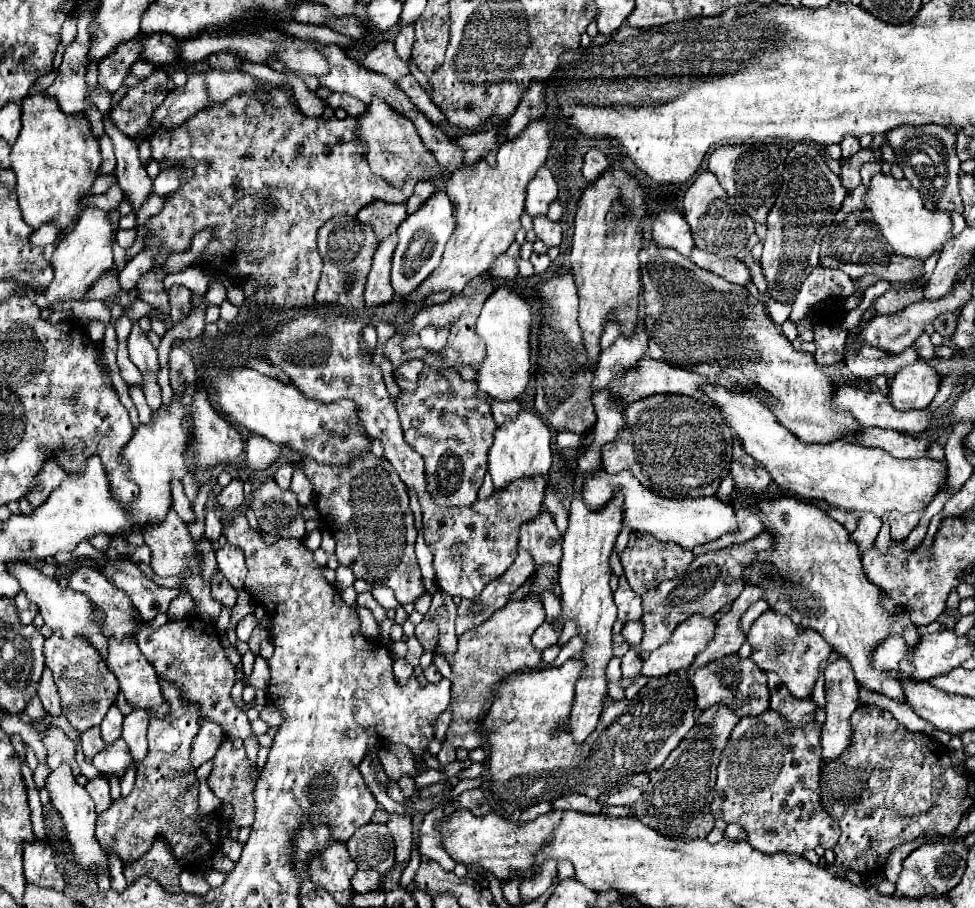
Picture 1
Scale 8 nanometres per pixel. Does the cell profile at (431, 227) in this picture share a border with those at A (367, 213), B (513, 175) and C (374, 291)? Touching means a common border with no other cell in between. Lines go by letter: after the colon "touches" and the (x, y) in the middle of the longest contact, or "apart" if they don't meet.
A: touches (401, 222)
B: touches (445, 244)
C: touches (390, 263)

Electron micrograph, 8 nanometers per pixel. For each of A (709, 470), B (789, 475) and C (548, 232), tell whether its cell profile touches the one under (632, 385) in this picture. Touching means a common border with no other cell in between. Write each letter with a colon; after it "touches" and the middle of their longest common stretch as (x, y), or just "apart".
A: touches (668, 393)
B: touches (701, 388)
C: apart

